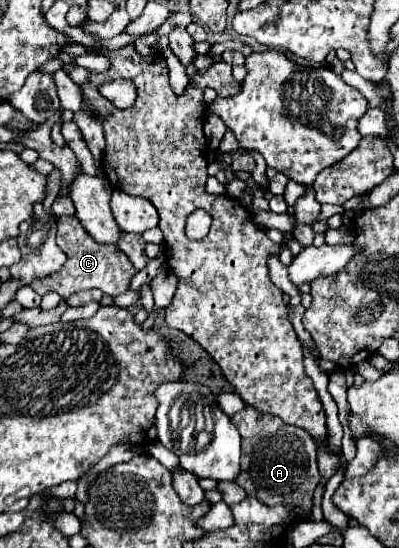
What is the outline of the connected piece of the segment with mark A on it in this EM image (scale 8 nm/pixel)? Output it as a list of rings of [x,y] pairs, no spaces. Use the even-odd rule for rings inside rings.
[[[244,407],[236,415],[232,415],[234,425],[242,437],[242,459],[240,459],[240,475],[236,483],[246,491],[246,495],[256,497],[264,505],[280,505],[290,503],[300,507],[302,511],[312,507],[314,489],[320,483],[316,443],[308,431],[300,427],[286,425],[276,415],[266,415],[254,407]]]

